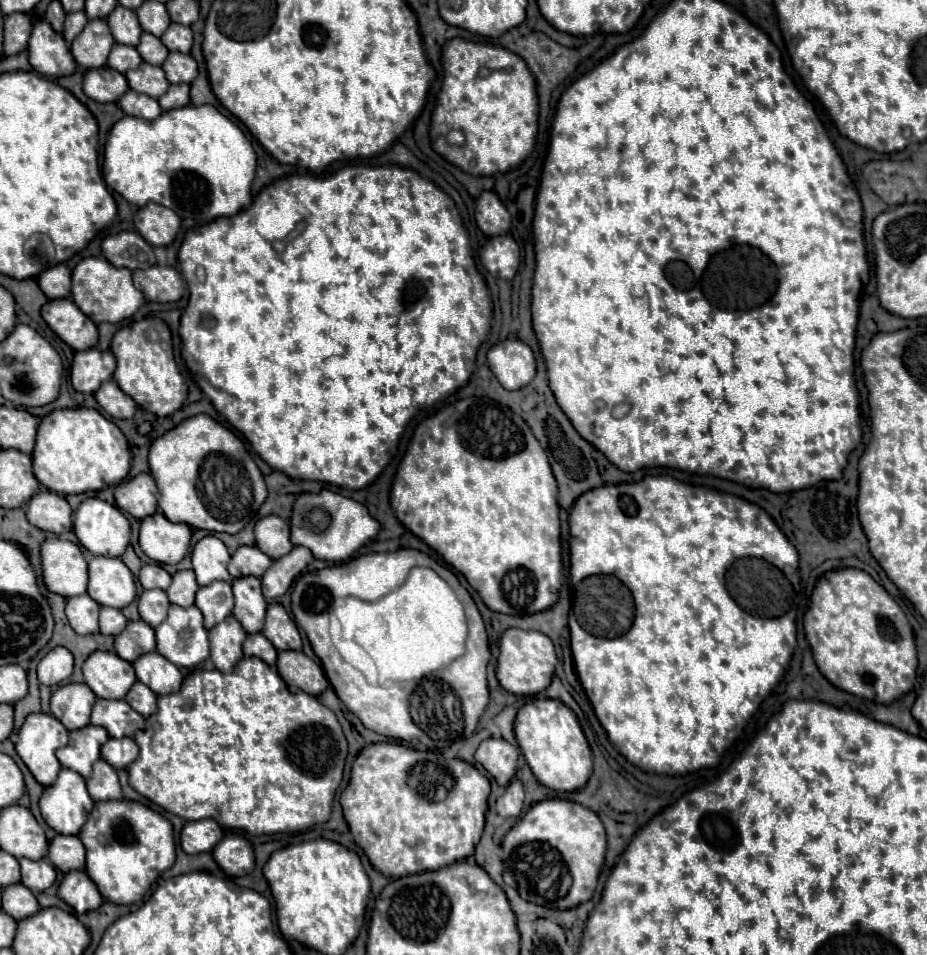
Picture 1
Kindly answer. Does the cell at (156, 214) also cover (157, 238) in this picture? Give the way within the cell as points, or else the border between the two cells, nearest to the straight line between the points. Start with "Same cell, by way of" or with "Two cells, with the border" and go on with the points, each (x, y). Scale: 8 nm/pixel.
Same cell, by way of (164, 241)

